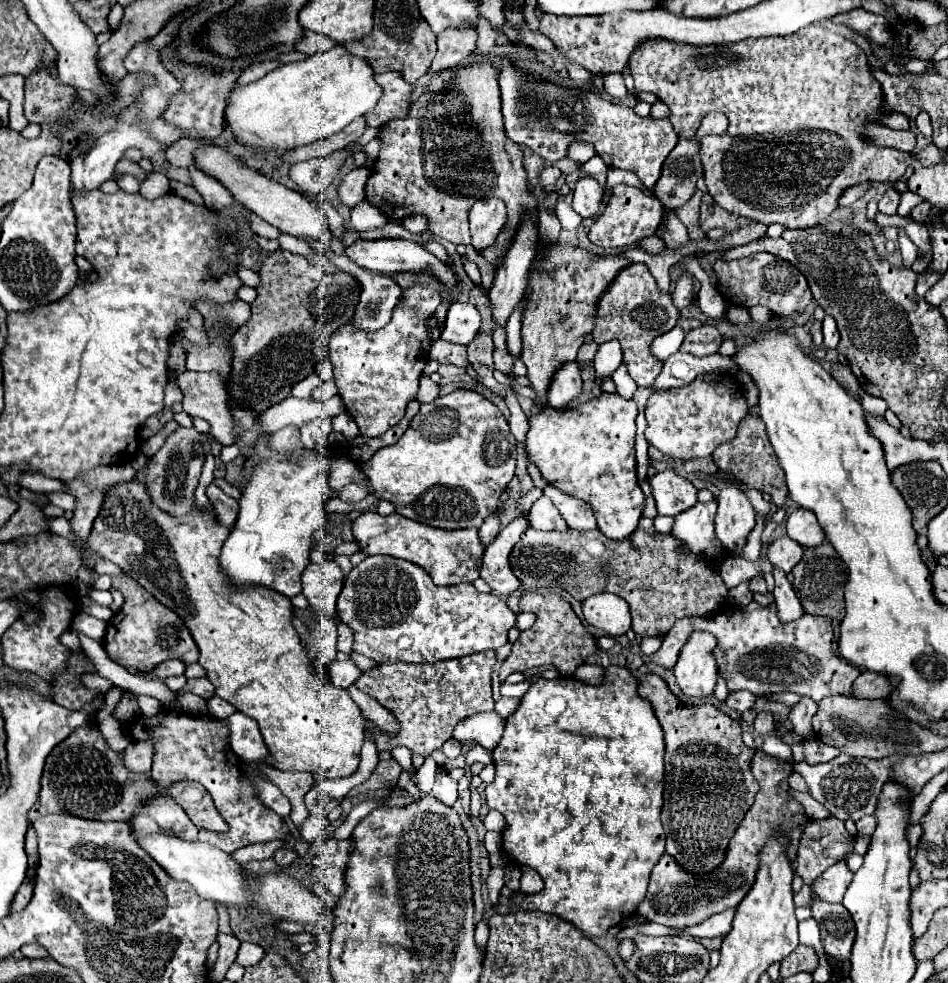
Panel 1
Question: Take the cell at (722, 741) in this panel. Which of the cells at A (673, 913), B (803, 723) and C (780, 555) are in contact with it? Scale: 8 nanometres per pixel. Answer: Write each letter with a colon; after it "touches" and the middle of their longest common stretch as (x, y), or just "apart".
A: touches (733, 834)
B: apart
C: apart

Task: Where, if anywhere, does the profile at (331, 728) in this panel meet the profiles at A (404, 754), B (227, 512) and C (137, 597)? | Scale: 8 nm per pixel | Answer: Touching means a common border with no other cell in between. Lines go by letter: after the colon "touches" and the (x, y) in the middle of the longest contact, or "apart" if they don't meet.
A: apart
B: touches (218, 521)
C: touches (167, 607)

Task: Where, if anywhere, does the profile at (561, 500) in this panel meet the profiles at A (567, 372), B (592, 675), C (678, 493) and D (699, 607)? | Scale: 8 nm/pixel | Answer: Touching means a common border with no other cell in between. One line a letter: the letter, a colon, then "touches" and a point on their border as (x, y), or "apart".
A: apart
B: apart
C: apart
D: touches (581, 531)

